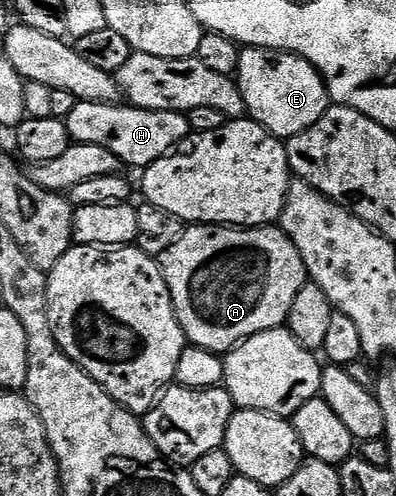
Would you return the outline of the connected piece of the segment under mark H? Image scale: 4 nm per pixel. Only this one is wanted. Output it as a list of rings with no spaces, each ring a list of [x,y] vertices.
[[[77,101],[71,114],[65,118],[71,139],[78,144],[92,144],[108,148],[119,163],[137,168],[150,166],[166,157],[190,137],[190,119],[180,110],[144,110],[140,106],[112,102]]]

